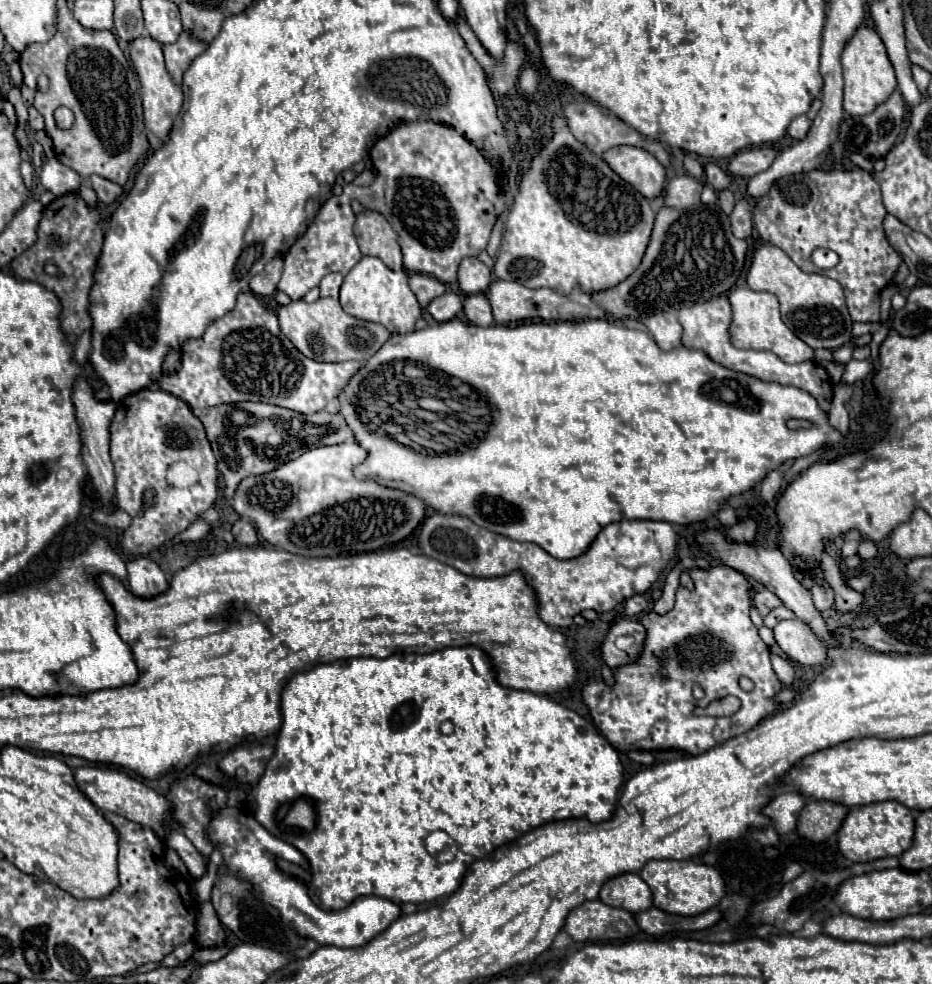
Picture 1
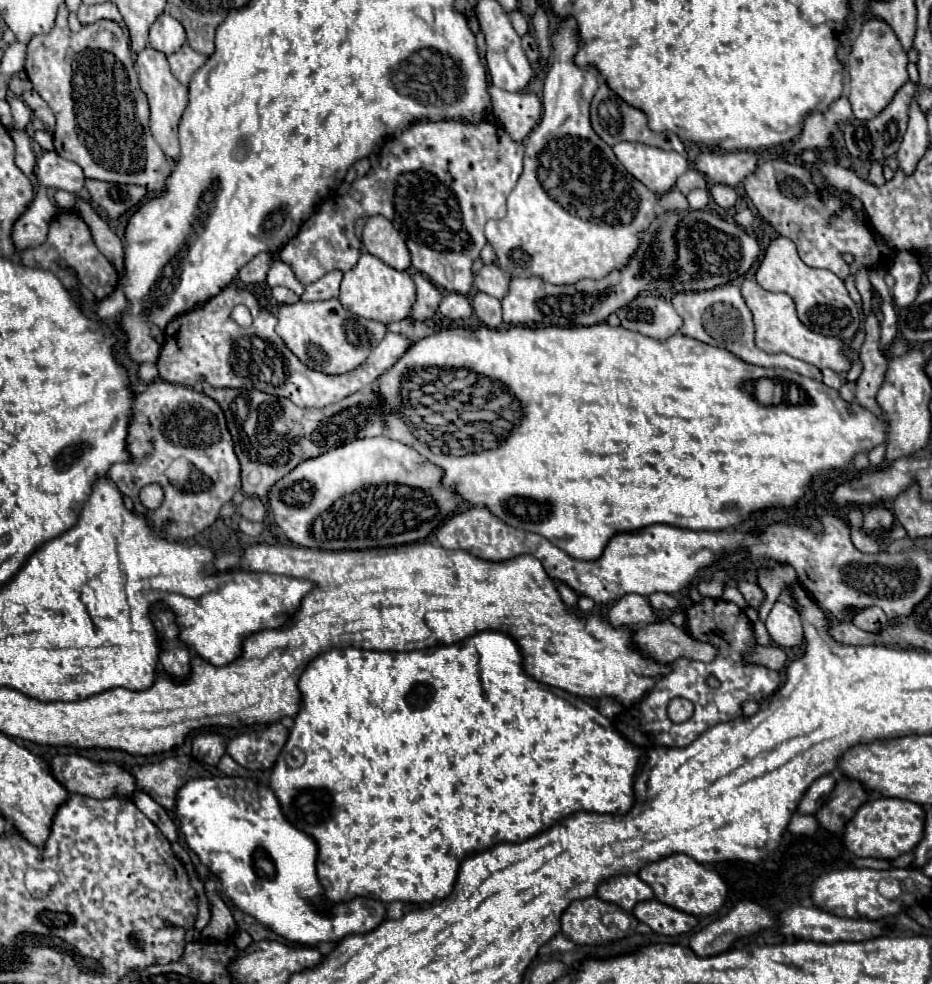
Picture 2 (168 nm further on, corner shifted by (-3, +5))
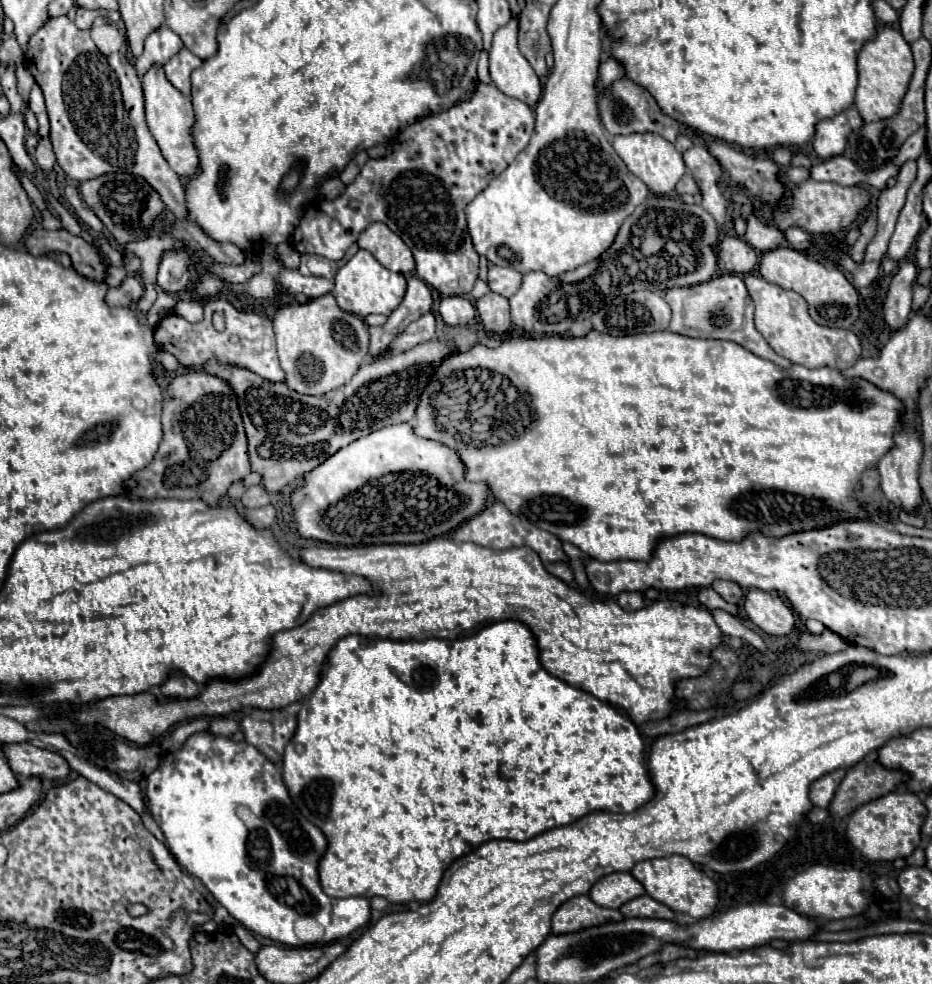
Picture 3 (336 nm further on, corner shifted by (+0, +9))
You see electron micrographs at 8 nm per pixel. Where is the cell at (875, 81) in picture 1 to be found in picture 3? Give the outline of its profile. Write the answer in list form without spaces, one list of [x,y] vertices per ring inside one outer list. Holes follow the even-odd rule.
[[[880,28],[876,40],[868,42],[858,54],[858,88],[856,88],[856,108],[864,122],[876,122],[896,116],[900,110],[904,92],[908,90],[914,72],[914,60],[908,42],[898,30]]]

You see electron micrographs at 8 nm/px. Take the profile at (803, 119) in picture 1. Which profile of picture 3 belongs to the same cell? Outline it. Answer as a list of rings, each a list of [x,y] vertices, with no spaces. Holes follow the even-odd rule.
[[[852,106],[846,112],[822,120],[816,126],[816,138],[814,138],[814,150],[816,154],[826,160],[832,156],[840,156],[846,150],[848,136],[856,132],[856,128],[862,128],[864,120],[860,118],[858,110]]]

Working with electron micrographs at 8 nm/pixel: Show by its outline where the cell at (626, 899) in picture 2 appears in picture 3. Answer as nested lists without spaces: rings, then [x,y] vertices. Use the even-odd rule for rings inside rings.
[[[614,872],[608,876],[602,876],[592,888],[590,898],[604,908],[620,908],[628,900],[642,896],[644,886],[628,872]]]

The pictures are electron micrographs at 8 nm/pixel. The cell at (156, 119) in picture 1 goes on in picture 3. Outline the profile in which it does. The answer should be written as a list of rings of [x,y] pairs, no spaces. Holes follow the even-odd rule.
[[[150,68],[144,76],[142,76],[142,86],[144,86],[144,106],[146,106],[146,122],[148,128],[154,136],[154,140],[158,142],[162,156],[166,158],[166,162],[170,164],[170,168],[186,178],[192,180],[192,176],[196,176],[198,172],[198,152],[194,146],[194,138],[192,138],[192,126],[194,126],[194,110],[192,110],[192,102],[190,98],[184,98],[184,94],[180,90],[176,90],[164,76],[164,68]]]

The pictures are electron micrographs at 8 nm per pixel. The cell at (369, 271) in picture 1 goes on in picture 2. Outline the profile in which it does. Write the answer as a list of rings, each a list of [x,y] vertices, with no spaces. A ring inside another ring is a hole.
[[[363,252],[357,266],[343,274],[339,300],[341,300],[343,308],[347,308],[349,312],[353,312],[361,318],[369,318],[369,320],[383,322],[383,324],[399,322],[399,320],[405,320],[411,316],[411,308],[415,304],[415,284],[411,280],[409,272],[399,272],[399,270],[387,266],[377,256]]]

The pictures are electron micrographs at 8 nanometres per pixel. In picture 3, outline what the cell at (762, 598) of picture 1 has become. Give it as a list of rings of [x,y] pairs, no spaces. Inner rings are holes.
[[[714,580],[712,588],[726,600],[732,604],[738,604],[744,598],[744,590],[736,584],[736,582],[726,582],[726,580]]]

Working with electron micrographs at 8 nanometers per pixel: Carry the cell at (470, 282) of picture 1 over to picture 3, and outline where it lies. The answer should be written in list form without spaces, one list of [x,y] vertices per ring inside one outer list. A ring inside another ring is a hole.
[[[488,266],[488,286],[492,292],[502,294],[506,298],[514,296],[522,284],[522,274],[508,266]]]

